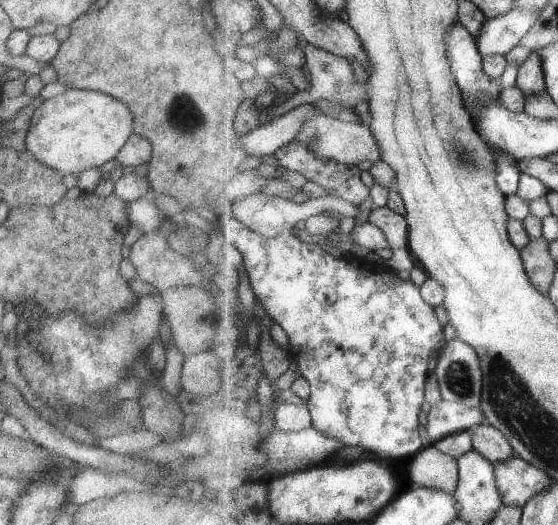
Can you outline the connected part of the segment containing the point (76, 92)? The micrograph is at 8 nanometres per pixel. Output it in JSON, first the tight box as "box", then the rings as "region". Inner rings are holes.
{"box":[25,89,133,175],"region":[[[66,89],[62,94],[44,100],[30,120],[30,128],[25,135],[27,152],[34,160],[44,164],[46,168],[66,174],[78,175],[88,169],[94,169],[103,163],[115,159],[118,150],[124,146],[126,140],[133,134],[132,114],[120,100],[105,93],[93,92],[90,89]]]}

